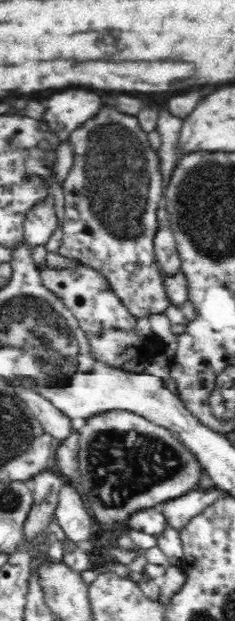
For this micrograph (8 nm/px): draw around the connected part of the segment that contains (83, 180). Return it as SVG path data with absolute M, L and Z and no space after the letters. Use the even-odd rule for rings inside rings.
M114 105L102 107L99 113L81 123L70 133L69 140L74 149L74 161L61 183L65 198L63 243L56 253L78 260L105 277L112 292L135 319L164 313L172 304L162 285L154 255L154 236L159 223L157 207L162 191L158 152L151 148L147 132L143 131L137 117L117 111Z

